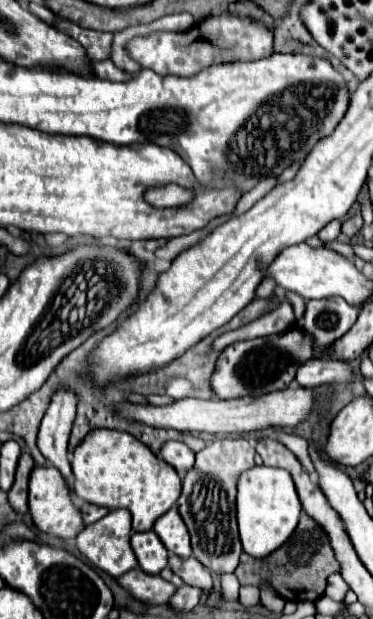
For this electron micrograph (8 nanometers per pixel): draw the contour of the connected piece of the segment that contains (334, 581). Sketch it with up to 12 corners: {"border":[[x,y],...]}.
{"border":[[332,573],[326,581],[330,599],[342,603],[350,587],[340,573]]}

